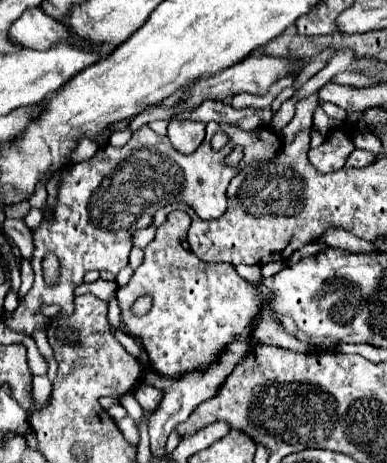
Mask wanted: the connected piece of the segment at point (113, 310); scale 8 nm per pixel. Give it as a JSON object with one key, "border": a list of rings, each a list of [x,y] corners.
{"border":[[[112,297],[112,301],[108,301],[108,321],[110,321],[110,325],[114,325],[116,329],[120,329],[122,333],[126,333],[126,335],[130,335],[132,339],[136,339],[136,341],[138,341],[138,345],[142,345],[140,337],[138,337],[138,335],[134,335],[134,333],[130,333],[130,331],[126,329],[126,325],[122,323],[122,317],[120,317],[120,305],[118,305],[116,297]]]}

